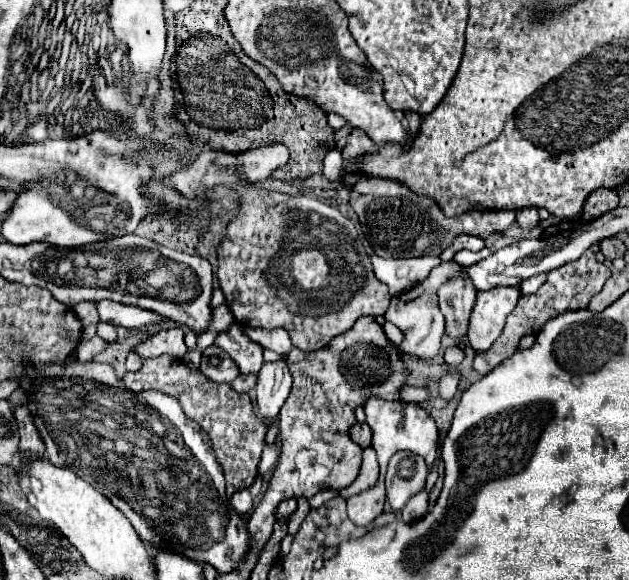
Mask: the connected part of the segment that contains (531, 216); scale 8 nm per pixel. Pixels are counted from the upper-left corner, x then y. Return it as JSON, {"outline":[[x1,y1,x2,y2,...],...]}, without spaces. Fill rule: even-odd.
{"outline":[[526,207,526,209,518,209,516,211,516,223,520,225,522,231,530,231,534,227,540,225,540,217,538,217,538,209]]}

